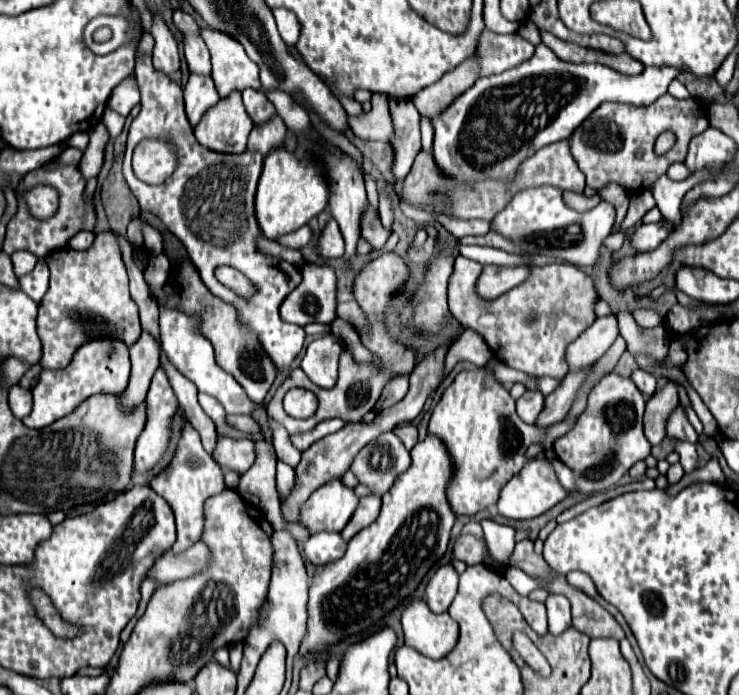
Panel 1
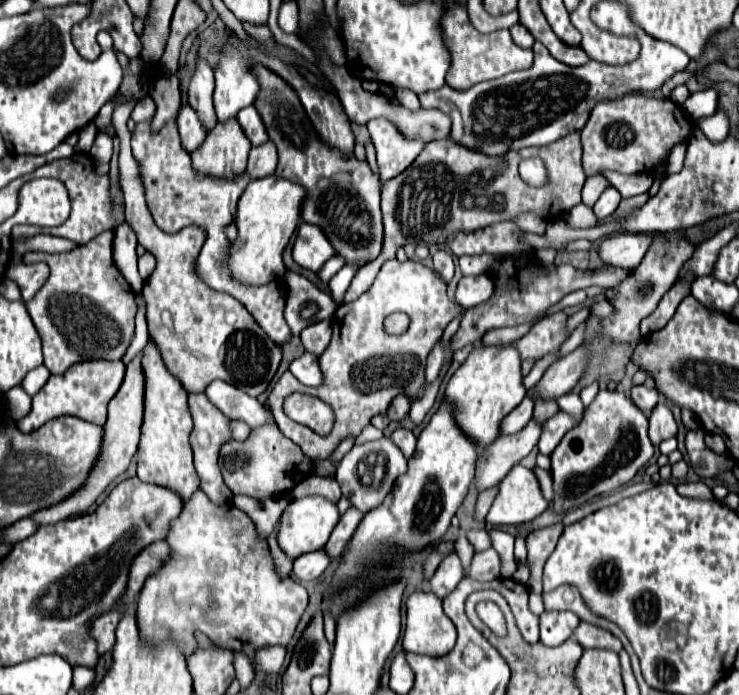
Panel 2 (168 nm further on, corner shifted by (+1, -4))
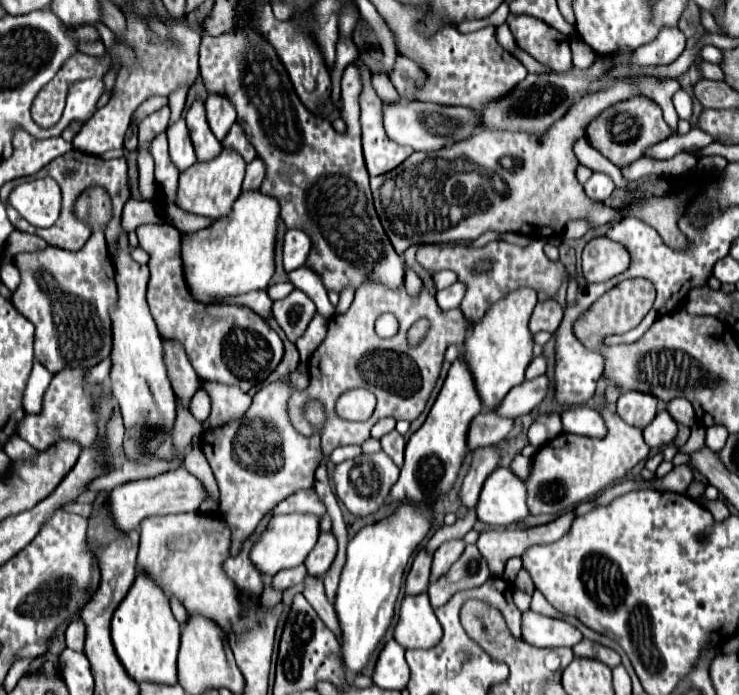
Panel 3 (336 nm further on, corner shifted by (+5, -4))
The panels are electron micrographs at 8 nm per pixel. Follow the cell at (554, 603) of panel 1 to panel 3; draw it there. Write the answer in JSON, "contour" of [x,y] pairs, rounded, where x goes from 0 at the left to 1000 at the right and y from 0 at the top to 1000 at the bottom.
{"contour":[[[720,878],[706,883],[706,918],[709,924],[728,932],[752,932],[752,929],[777,929],[788,921],[779,901],[758,892],[725,883]]]}

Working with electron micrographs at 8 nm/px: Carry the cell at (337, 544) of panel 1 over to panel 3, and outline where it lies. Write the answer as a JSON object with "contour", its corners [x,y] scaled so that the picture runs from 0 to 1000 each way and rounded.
{"contour":[[[411,812],[401,814],[401,817],[390,817],[390,820],[379,820],[379,826],[371,829],[371,843],[379,846],[379,849],[387,849],[398,840],[406,840],[411,837],[411,832],[417,829],[417,820]]]}

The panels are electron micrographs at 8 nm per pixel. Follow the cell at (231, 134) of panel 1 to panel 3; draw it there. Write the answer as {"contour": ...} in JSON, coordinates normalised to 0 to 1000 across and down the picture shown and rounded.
{"contour":[[[300,213],[300,219],[281,230],[281,233],[265,233],[254,245],[244,250],[244,268],[241,268],[241,296],[252,305],[263,305],[271,311],[298,314],[306,311],[317,294],[317,288],[327,276],[327,256],[330,256],[333,233],[319,216]]]}

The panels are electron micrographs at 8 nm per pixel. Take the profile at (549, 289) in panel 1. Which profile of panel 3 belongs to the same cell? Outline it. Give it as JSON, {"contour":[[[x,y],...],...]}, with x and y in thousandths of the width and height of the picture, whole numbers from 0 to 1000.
{"contour":[[[750,432],[728,435],[723,443],[723,452],[717,458],[717,481],[725,483],[733,475],[750,478],[758,469],[760,455],[763,455],[763,449],[760,449],[755,435],[750,435]]]}

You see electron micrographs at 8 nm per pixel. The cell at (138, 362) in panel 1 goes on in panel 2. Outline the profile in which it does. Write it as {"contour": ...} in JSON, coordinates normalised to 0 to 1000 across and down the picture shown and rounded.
{"contour":[[[189,509],[171,527],[171,541],[168,550],[162,555],[162,561],[157,564],[157,570],[152,573],[152,578],[146,581],[146,604],[141,610],[141,627],[138,627],[138,642],[135,642],[135,653],[130,659],[130,668],[124,671],[116,694],[108,699],[108,705],[103,705],[100,711],[95,711],[92,717],[87,717],[84,722],[78,722],[76,728],[60,731],[46,737],[41,745],[51,754],[51,757],[65,757],[65,754],[76,754],[81,748],[89,748],[100,740],[108,740],[114,734],[119,734],[119,728],[124,728],[130,722],[130,717],[146,702],[146,696],[162,685],[165,679],[171,679],[179,656],[187,647],[187,633],[189,633],[189,613],[192,613],[192,593],[195,593],[195,578],[192,578],[192,567],[195,567],[195,538],[192,538],[192,527],[189,527]]]}

